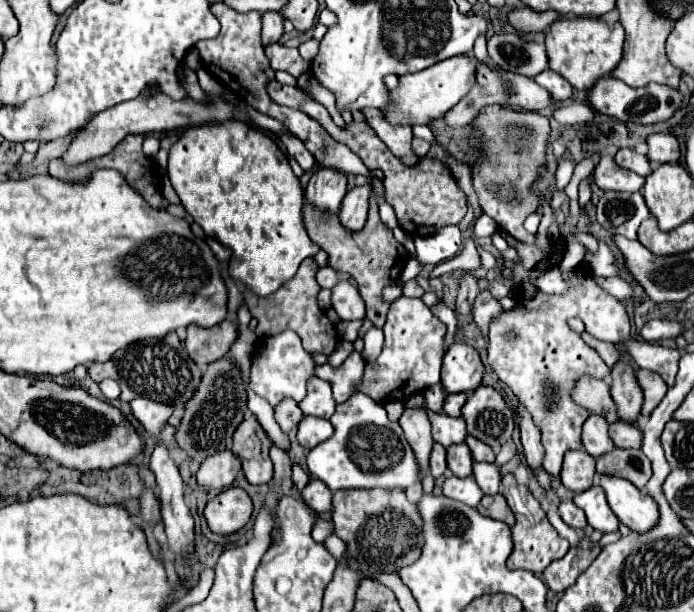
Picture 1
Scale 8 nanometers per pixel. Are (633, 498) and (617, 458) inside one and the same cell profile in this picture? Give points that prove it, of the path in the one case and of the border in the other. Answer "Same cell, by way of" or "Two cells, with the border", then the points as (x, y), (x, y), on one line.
Two cells, with the border (597, 477), (603, 474), (621, 477), (644, 491)

